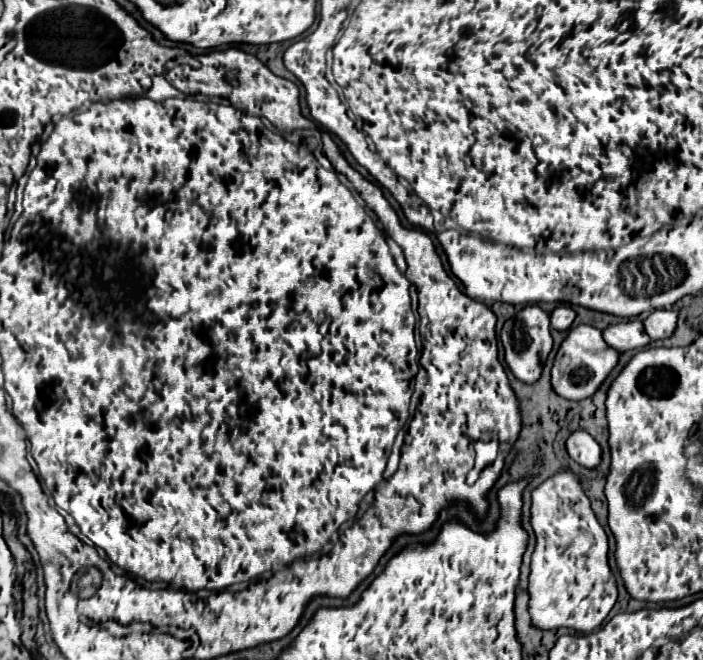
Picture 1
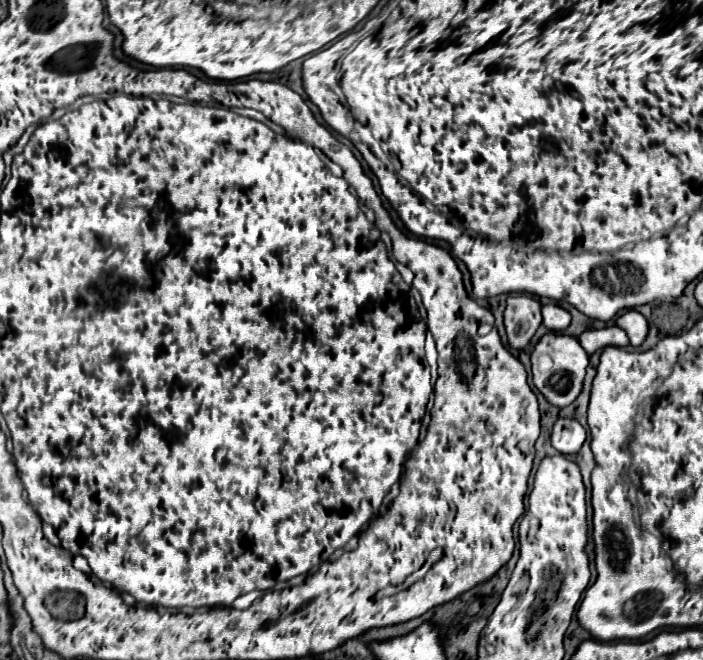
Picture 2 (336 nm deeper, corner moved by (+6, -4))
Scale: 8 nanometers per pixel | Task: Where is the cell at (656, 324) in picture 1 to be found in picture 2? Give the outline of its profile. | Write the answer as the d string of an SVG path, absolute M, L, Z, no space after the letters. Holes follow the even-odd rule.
M628 310L626 314L622 314L616 320L616 326L620 326L628 334L632 346L640 346L644 342L646 334L648 334L646 318L640 312L636 312L636 310Z

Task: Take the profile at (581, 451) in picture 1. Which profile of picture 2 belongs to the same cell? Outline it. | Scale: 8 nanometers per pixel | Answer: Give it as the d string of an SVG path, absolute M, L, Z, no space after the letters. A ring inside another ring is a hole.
M558 418L552 430L552 446L562 454L576 454L586 440L586 430L574 418Z

